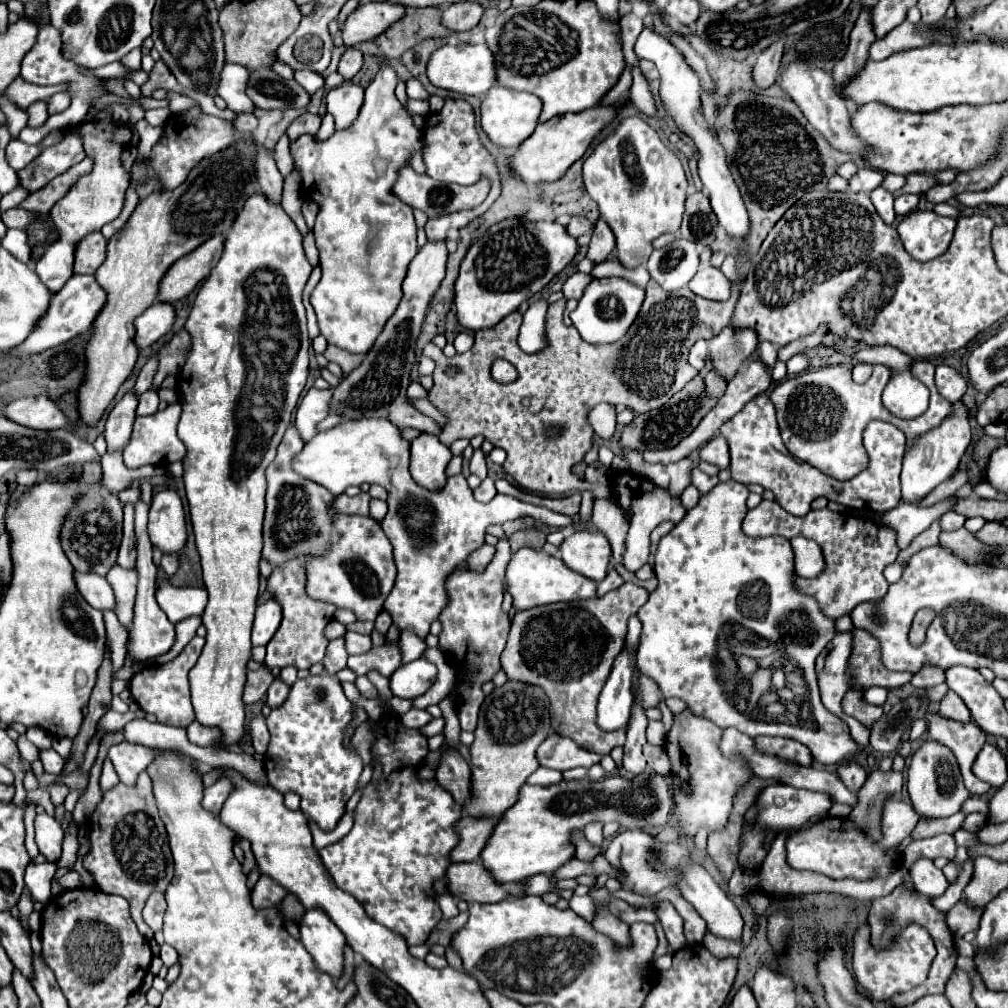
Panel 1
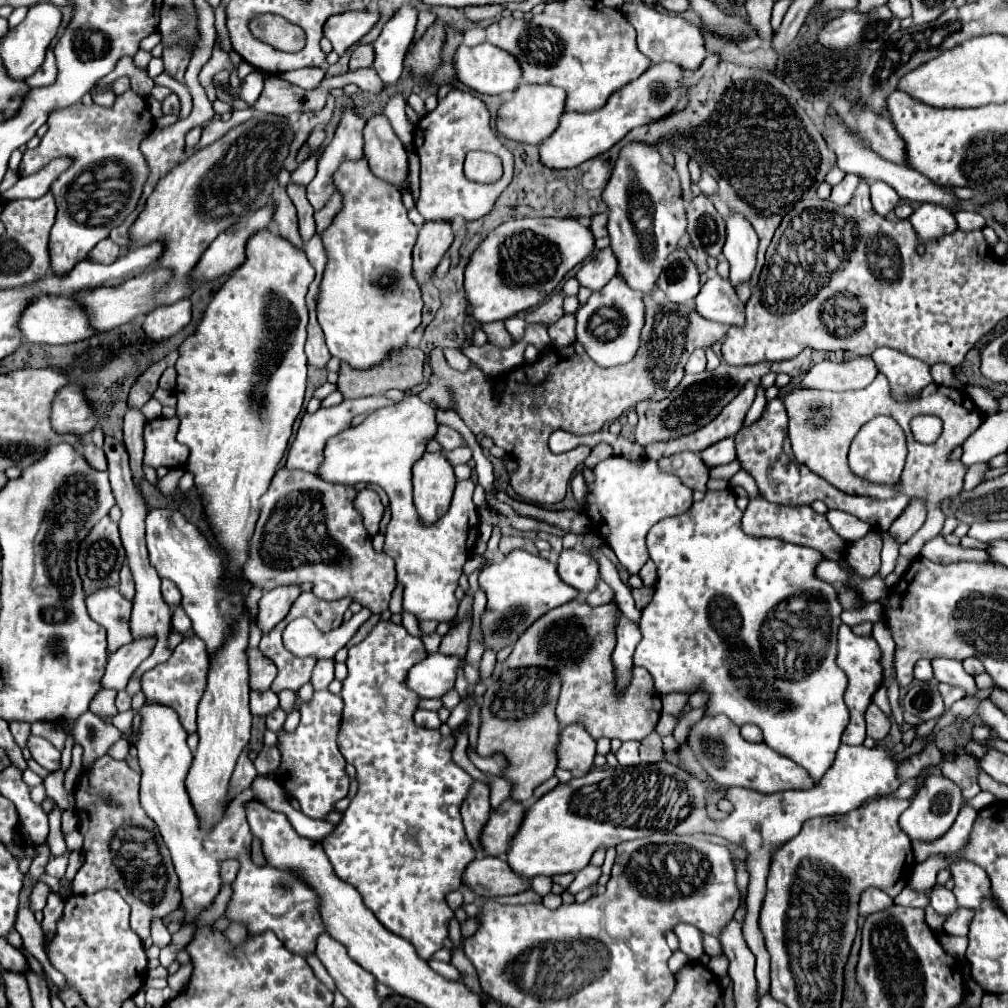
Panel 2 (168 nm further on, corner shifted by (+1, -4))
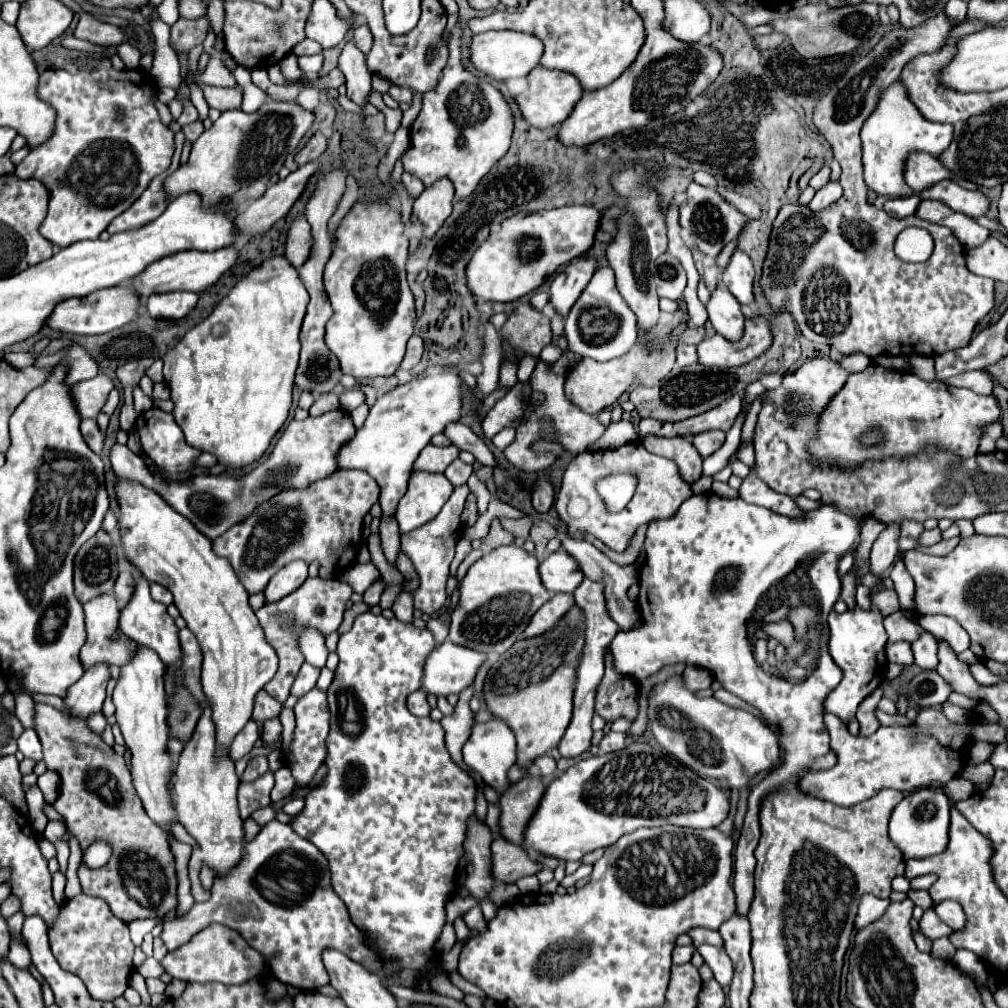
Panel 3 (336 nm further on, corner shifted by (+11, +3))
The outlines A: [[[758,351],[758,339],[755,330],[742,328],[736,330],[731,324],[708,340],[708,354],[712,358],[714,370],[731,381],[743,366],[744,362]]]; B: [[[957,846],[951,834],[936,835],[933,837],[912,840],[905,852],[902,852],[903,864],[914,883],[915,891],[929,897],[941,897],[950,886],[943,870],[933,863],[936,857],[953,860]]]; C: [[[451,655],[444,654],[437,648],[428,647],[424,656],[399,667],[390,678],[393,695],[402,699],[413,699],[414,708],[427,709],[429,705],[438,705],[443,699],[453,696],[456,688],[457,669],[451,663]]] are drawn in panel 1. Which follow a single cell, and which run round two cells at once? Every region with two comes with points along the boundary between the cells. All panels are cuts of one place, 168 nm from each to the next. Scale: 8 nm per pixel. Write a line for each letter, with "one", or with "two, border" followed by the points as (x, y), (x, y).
A: one
B: two, border (932, 860), (921, 857), (908, 870)
C: two, border (424, 656), (436, 667), (435, 682), (422, 694), (413, 699)

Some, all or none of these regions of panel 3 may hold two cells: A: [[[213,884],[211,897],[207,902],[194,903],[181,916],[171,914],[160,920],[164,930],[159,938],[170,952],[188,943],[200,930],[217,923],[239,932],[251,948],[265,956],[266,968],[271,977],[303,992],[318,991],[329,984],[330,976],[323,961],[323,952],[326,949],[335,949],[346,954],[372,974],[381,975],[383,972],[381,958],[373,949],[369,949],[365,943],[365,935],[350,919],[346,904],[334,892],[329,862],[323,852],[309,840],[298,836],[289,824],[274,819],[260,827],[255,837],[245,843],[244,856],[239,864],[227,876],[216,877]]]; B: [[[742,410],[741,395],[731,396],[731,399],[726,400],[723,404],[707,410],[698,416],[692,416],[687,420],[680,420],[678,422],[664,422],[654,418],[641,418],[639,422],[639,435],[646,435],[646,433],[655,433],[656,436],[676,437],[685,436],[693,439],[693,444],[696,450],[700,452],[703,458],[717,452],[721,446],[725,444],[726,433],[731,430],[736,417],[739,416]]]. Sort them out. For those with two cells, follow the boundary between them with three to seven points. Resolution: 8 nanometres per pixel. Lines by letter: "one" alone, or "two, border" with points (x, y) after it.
A: one
B: two, border (725, 433), (719, 429), (707, 429), (700, 431), (692, 438)

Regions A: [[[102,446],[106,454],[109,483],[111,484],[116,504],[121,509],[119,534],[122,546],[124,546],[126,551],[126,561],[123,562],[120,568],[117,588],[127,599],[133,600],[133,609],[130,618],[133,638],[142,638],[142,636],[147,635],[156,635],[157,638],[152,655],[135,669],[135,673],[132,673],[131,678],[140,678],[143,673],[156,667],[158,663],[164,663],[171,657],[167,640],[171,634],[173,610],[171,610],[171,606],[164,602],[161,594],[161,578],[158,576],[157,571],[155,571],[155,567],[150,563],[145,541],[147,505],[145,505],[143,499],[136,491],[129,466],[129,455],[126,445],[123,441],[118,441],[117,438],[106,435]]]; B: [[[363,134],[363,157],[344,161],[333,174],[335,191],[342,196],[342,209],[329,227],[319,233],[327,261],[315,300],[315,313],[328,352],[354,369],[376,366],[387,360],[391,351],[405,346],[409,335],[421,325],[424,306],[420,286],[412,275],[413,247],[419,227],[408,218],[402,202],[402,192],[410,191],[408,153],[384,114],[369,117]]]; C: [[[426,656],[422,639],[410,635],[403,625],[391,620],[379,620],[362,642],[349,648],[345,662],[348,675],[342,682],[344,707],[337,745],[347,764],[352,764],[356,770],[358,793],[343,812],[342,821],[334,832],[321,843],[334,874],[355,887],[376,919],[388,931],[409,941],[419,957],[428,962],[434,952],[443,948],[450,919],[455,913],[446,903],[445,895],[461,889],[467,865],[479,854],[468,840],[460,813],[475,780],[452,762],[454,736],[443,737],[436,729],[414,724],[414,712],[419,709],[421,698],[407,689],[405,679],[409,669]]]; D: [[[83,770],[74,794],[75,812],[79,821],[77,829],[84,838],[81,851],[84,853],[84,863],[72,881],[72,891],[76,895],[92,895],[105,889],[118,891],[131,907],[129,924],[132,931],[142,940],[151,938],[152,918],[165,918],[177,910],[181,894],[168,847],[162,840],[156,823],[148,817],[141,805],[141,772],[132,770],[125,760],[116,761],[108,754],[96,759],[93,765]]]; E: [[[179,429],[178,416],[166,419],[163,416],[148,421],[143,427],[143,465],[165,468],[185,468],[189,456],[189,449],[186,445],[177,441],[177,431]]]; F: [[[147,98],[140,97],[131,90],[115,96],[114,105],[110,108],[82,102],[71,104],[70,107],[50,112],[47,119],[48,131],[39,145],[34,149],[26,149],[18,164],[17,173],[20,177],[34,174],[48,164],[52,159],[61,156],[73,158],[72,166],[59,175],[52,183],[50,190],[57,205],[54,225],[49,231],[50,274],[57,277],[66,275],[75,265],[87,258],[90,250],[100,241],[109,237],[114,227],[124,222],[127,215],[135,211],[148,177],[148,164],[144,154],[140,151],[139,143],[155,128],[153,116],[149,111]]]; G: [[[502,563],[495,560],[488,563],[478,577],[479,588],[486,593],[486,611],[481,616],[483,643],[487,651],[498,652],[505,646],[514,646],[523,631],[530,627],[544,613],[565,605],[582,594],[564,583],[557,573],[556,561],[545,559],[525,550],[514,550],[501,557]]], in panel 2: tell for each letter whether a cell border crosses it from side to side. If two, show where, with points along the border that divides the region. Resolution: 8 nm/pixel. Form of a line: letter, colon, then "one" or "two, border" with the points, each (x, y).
A: two, border (126, 560), (134, 581), (133, 599)
B: two, border (363, 156), (366, 158), (369, 168), (377, 176), (386, 180), (401, 192)
C: one
D: one
E: one
F: one
G: one

